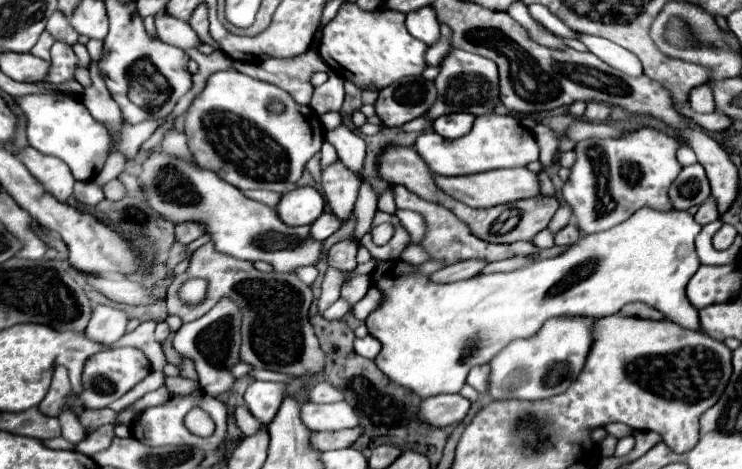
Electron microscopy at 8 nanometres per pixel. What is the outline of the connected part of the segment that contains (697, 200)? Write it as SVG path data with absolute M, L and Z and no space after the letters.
M700 164L682 168L674 184L670 186L668 196L676 210L686 210L690 206L702 204L710 196L710 184L708 184L704 168Z

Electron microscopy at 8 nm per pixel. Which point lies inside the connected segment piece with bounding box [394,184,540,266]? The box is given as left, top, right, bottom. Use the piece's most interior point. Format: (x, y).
(448, 239)

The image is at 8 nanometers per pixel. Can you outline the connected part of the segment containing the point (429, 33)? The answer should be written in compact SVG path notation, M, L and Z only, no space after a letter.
M420 8L416 12L408 12L406 28L414 38L418 38L426 44L434 44L440 38L440 24L438 24L432 8Z

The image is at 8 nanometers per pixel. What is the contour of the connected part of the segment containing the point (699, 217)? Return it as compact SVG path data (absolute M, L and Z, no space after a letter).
M712 196L698 208L698 212L696 212L696 222L698 224L710 224L710 222L714 222L714 220L718 220L720 218L720 214L718 214L718 208L716 208L716 200L712 200Z

